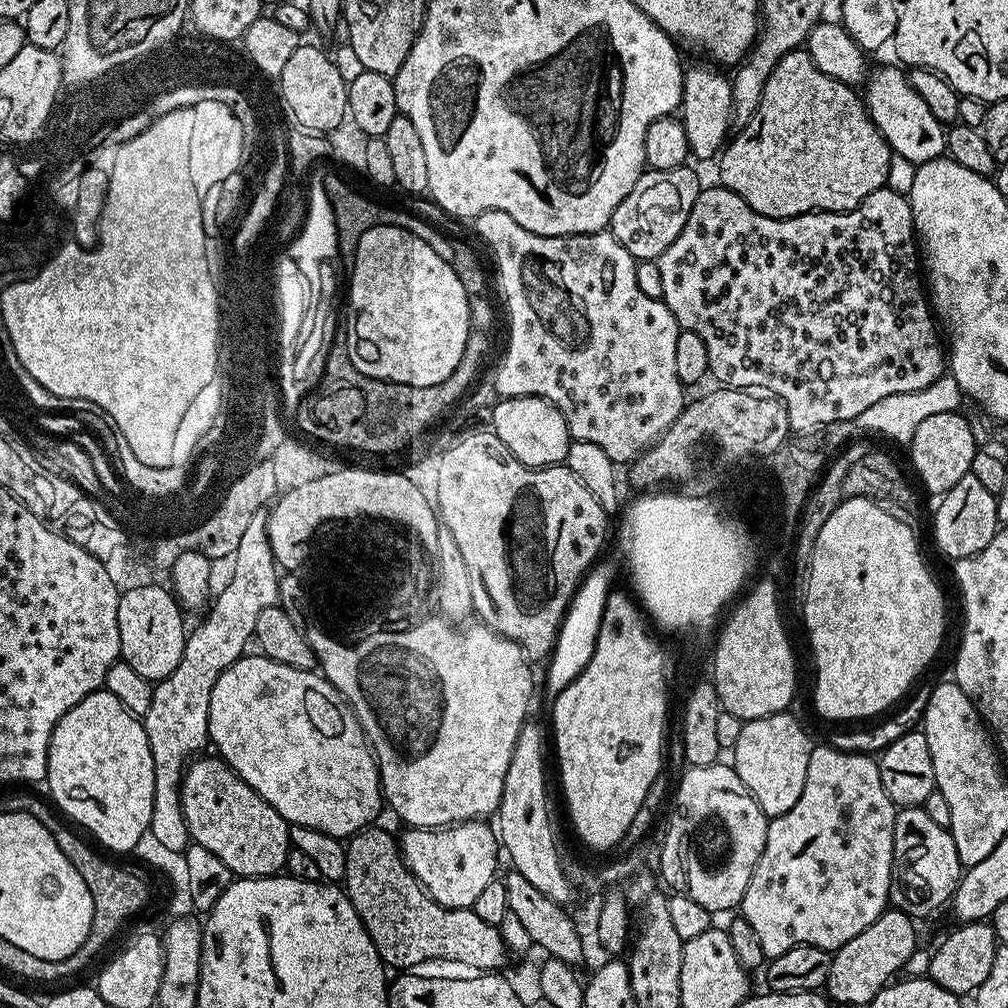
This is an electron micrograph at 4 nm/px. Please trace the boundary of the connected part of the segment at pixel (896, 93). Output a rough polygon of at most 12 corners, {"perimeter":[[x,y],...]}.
{"perimeter":[[903,67],[875,69],[868,116],[895,155],[915,165],[946,152]]}

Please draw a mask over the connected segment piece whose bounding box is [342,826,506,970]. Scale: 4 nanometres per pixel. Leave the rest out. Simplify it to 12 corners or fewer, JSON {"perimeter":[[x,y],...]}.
{"perimeter":[[380,826],[346,844],[347,892],[389,969],[500,970],[497,925],[444,908]]}

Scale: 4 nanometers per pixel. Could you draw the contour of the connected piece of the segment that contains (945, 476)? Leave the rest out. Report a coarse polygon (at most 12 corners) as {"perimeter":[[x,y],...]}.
{"perimeter":[[926,418],[910,445],[921,486],[949,492],[972,471],[969,418]]}

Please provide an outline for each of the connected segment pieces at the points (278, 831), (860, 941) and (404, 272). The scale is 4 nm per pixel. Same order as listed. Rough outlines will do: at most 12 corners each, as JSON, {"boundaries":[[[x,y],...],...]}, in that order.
{"boundaries":[[[223,760],[180,781],[189,837],[233,877],[277,875],[288,821]],[[889,907],[832,952],[829,1001],[866,1006],[916,952]],[[362,234],[342,339],[358,374],[438,386],[468,293],[422,238]]]}

